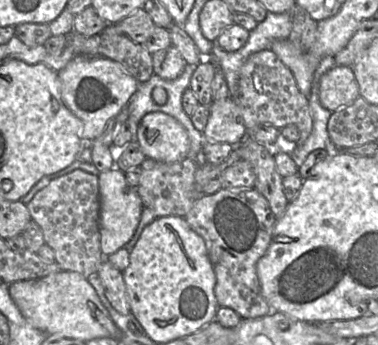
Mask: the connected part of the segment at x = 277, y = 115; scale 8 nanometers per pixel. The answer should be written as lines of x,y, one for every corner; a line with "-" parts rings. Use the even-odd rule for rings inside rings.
270,49
256,52
246,60
240,70
239,95
233,99
240,111
243,124
247,130
256,125
272,125
279,130
287,125
295,125
300,133
296,145
303,144
312,131
312,117
308,97
300,92
290,69

